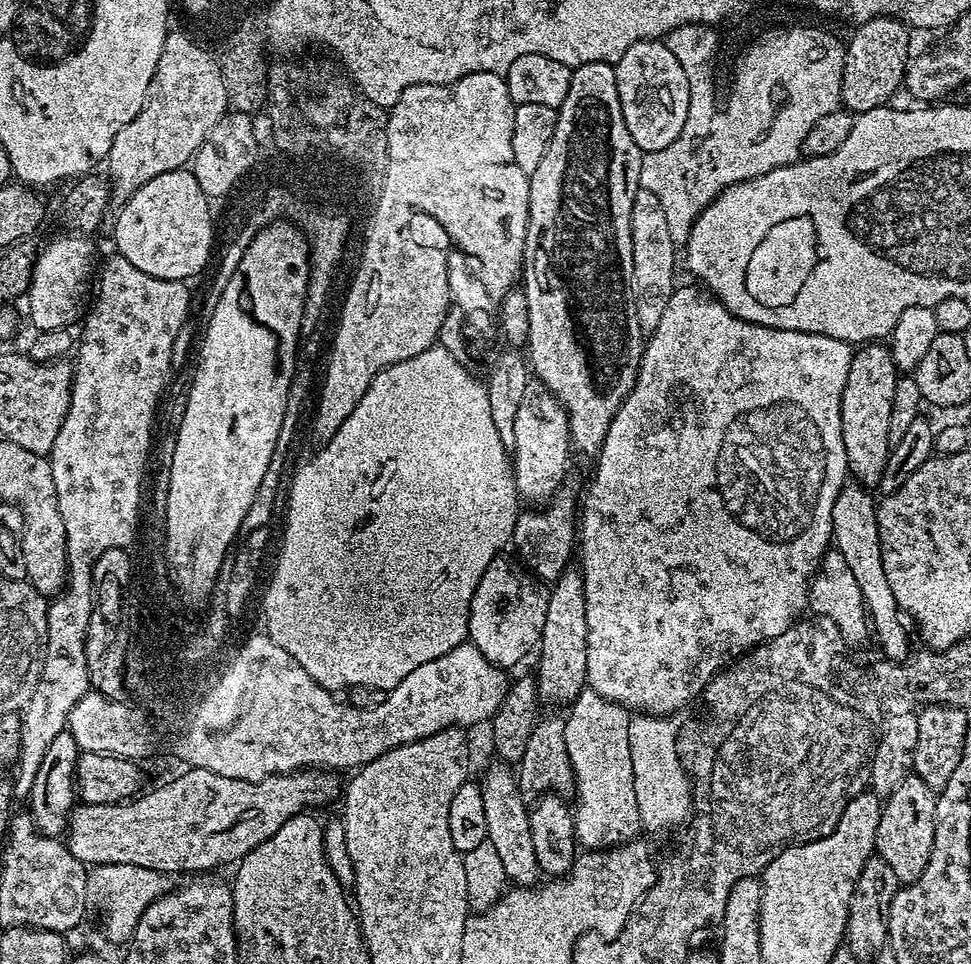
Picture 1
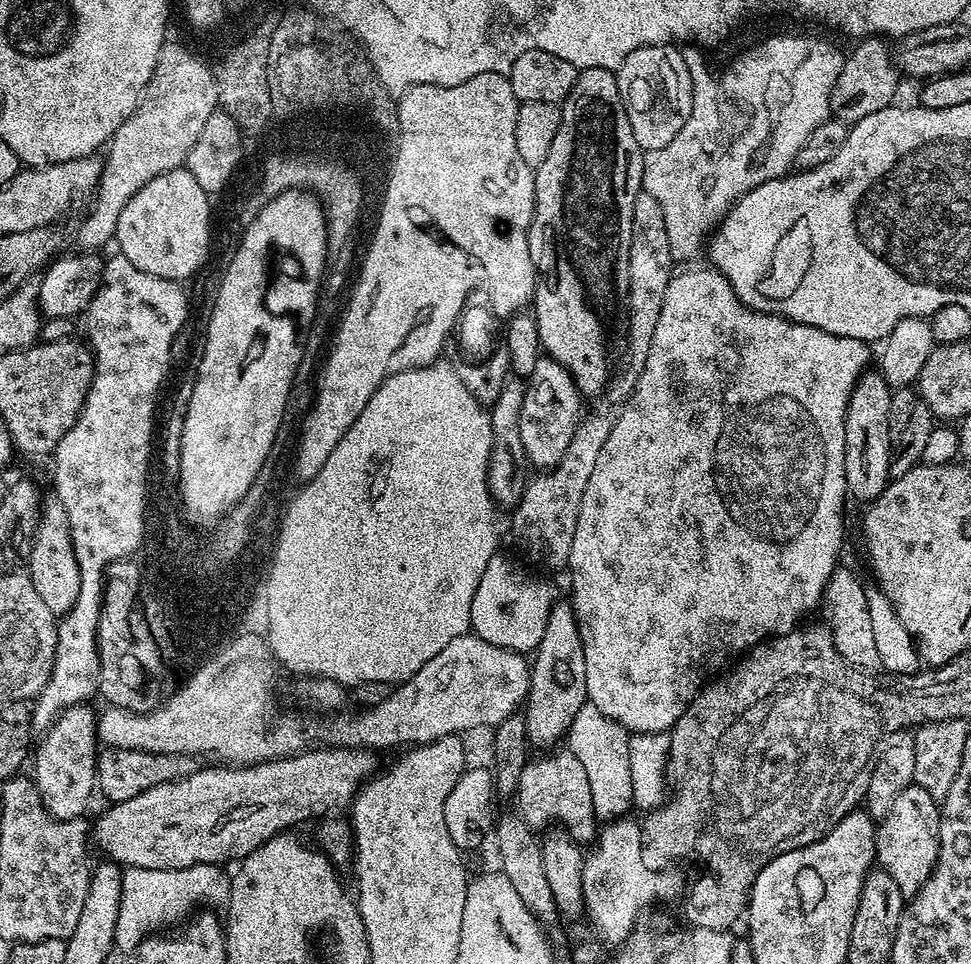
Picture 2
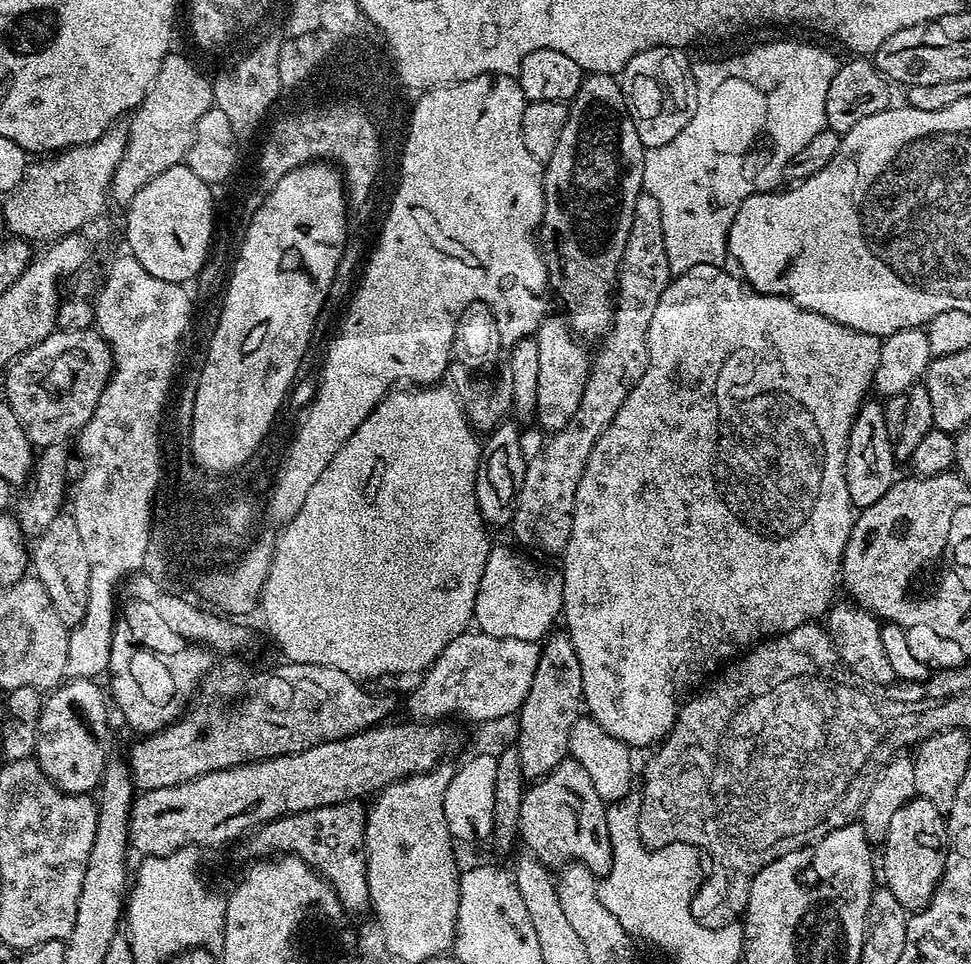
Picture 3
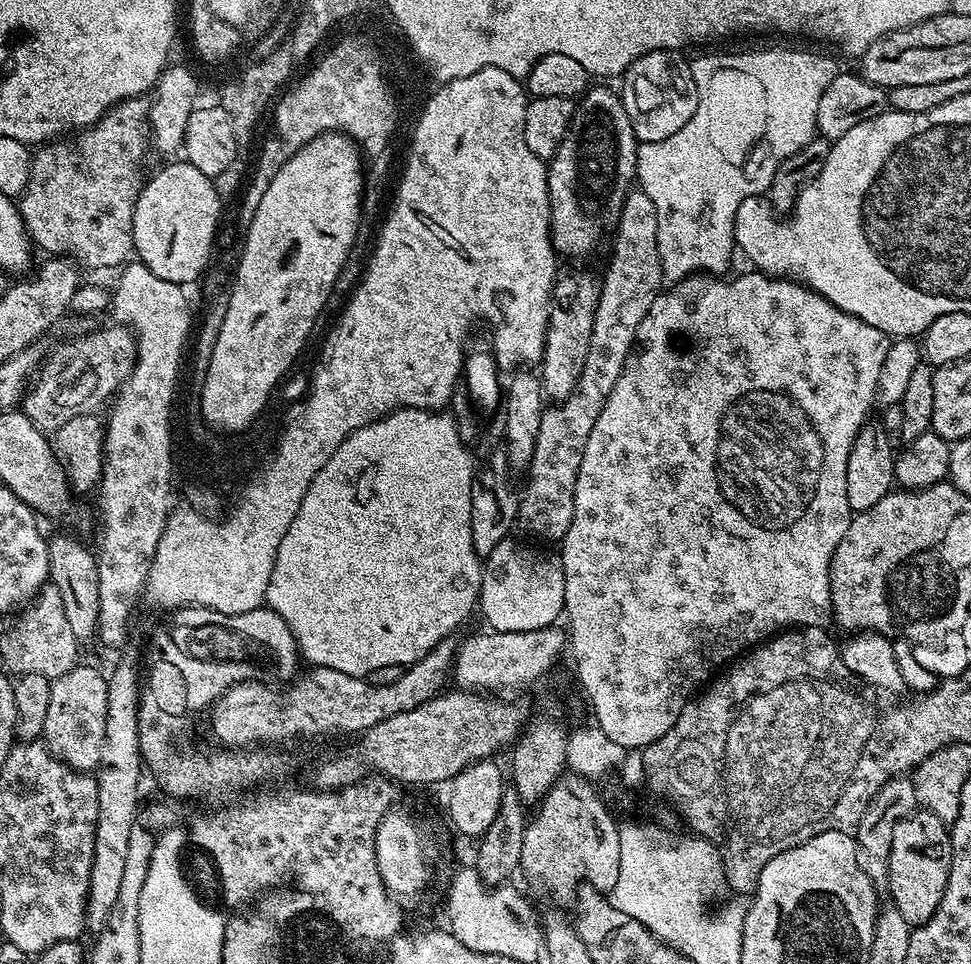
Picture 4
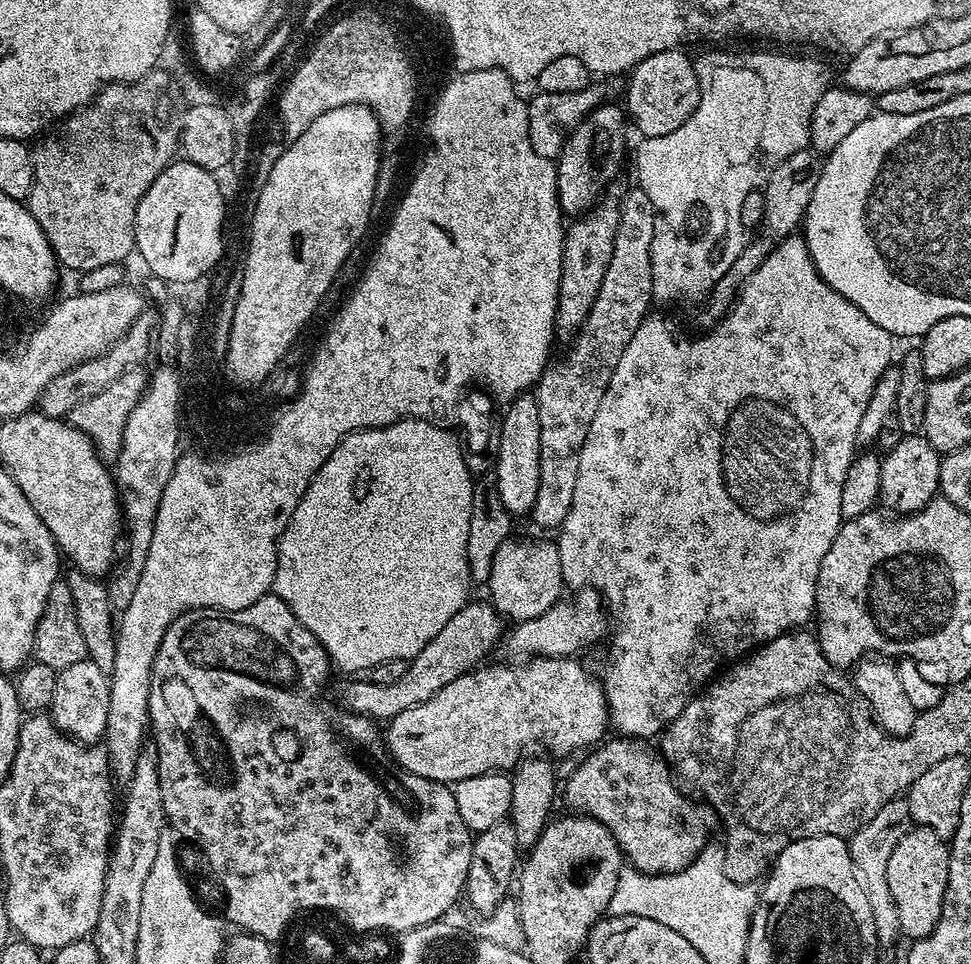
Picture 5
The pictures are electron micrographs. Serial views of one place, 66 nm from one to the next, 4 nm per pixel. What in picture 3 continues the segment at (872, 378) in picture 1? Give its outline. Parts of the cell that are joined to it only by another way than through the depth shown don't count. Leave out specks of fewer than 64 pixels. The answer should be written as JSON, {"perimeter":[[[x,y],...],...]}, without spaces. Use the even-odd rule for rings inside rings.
{"perimeter":[[[865,399],[861,404],[858,414],[852,423],[850,438],[846,446],[846,462],[844,473],[846,474],[846,490],[850,490],[853,509],[859,510],[866,506],[874,506],[886,490],[896,483],[898,479],[898,463],[893,452],[893,442],[886,434],[886,414],[884,405],[879,399]]]}

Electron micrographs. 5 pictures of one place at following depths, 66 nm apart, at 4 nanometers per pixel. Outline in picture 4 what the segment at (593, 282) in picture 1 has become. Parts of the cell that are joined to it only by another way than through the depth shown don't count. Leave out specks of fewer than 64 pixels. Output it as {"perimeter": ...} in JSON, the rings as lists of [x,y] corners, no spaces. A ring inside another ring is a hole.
{"perimeter":[[[595,86],[589,87],[587,91],[579,97],[576,104],[576,112],[572,115],[572,121],[568,127],[568,133],[562,138],[562,142],[558,146],[558,150],[552,155],[550,163],[547,165],[548,170],[548,193],[550,194],[550,214],[552,215],[552,246],[556,249],[557,253],[561,257],[564,256],[580,256],[583,252],[596,252],[600,248],[600,243],[604,240],[604,228],[609,230],[615,229],[620,216],[624,212],[623,204],[624,199],[630,194],[630,187],[636,180],[636,150],[638,147],[638,141],[634,130],[632,129],[632,123],[630,118],[626,114],[624,109],[624,101],[619,95],[616,96],[608,88],[595,88]]]}

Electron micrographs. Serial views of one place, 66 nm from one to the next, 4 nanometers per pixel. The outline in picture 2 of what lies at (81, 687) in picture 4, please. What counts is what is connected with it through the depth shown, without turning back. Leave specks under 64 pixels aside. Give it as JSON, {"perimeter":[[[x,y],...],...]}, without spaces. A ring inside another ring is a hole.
{"perimeter":[[[81,702],[70,705],[65,712],[60,714],[47,732],[43,733],[41,742],[34,752],[34,764],[36,760],[36,773],[34,779],[36,789],[44,803],[46,809],[56,820],[75,820],[83,817],[84,807],[88,804],[92,792],[97,791],[96,787],[96,758],[98,755],[98,739],[97,739],[97,713],[88,709],[87,703]]]}

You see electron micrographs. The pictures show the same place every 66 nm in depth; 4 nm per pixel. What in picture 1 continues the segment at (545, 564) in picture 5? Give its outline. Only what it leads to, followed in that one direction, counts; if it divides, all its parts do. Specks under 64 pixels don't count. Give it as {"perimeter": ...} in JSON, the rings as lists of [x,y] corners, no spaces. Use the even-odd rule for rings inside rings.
{"perimeter":[[[504,554],[496,556],[490,566],[486,566],[486,574],[482,574],[478,590],[474,590],[468,615],[468,640],[492,664],[504,670],[539,645],[548,601],[545,589],[540,589],[541,585],[515,559],[506,557]]]}

